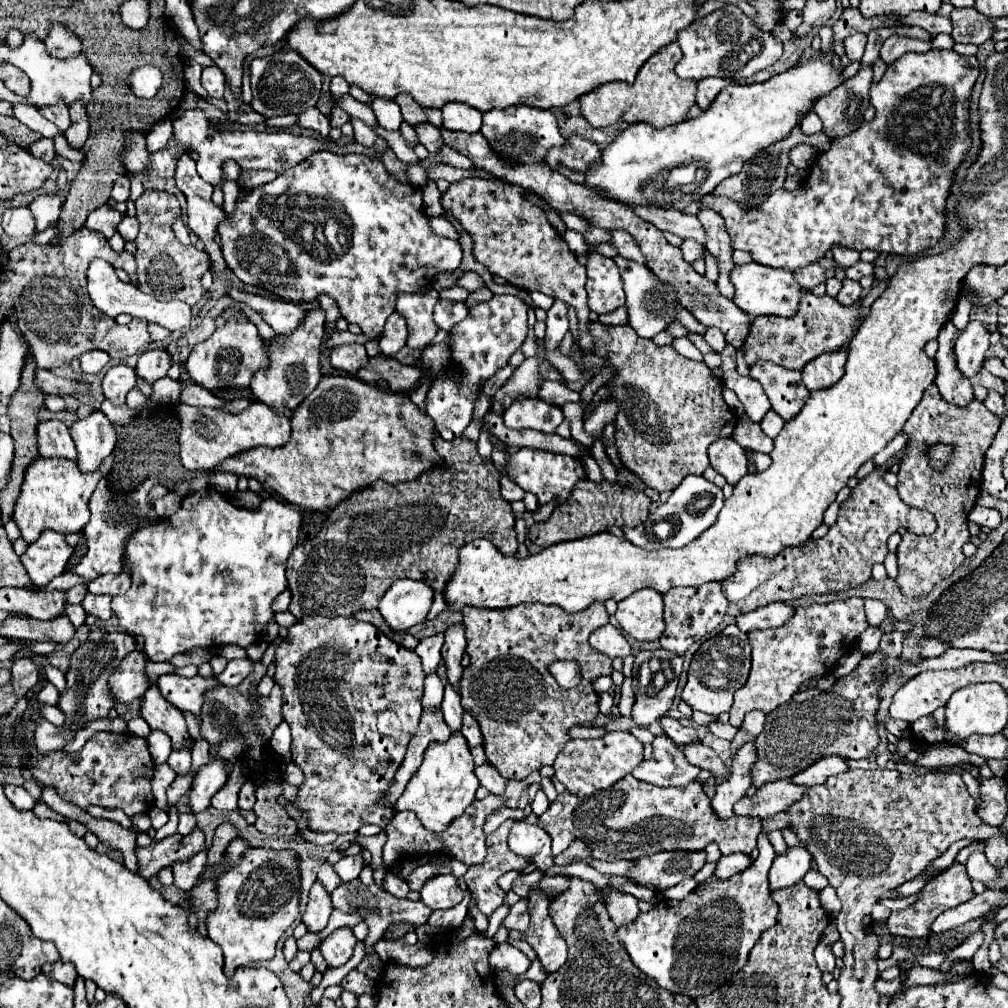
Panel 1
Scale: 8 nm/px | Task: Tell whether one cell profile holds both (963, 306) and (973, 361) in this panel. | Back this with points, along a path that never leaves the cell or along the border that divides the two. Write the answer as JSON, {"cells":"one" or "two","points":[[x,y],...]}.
{"cells":"two","points":[[958,336],[961,335],[963,331],[965,331],[967,325],[970,322]]}

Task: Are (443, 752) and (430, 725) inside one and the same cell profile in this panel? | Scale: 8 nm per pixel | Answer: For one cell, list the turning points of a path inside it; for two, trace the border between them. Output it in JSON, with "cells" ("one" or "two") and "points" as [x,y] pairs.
{"cells":"two","points":[[395,808],[397,801],[407,788],[407,783],[409,783],[417,769],[423,764],[425,751],[432,744],[446,743],[452,734]]}

